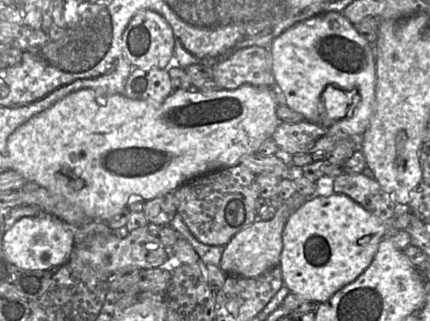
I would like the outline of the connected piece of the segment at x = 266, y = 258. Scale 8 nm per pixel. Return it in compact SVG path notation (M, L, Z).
M296 192L283 202L273 219L257 219L250 226L238 232L225 246L219 267L227 275L256 278L273 267L280 266L283 249L282 233L288 219L308 200L317 196L303 196Z

